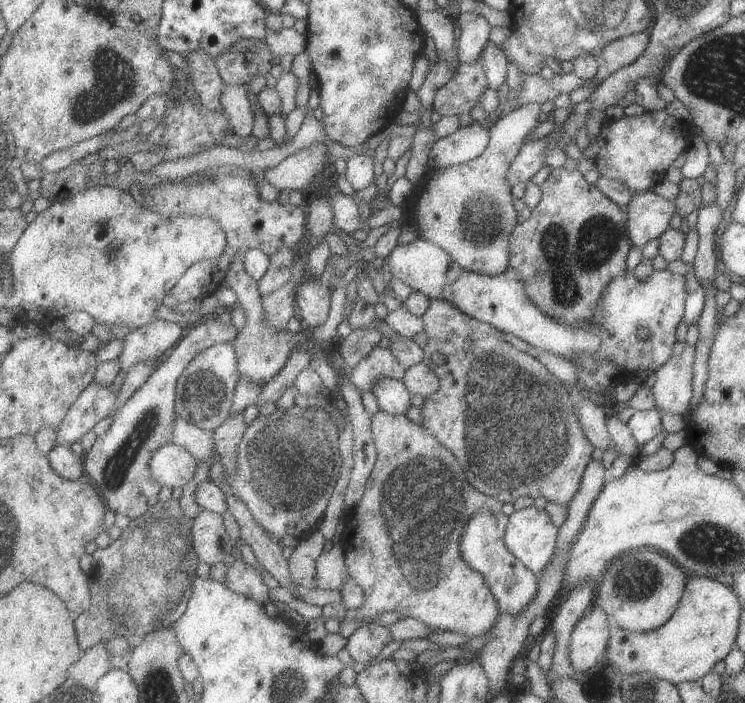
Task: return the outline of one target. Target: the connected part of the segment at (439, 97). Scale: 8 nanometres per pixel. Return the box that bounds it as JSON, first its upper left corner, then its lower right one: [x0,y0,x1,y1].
[433,54,489,117]

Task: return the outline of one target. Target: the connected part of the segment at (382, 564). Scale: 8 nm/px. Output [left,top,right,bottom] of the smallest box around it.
[338,410,503,639]

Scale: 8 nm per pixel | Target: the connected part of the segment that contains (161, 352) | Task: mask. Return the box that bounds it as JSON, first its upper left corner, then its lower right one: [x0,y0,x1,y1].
[117,319,187,374]

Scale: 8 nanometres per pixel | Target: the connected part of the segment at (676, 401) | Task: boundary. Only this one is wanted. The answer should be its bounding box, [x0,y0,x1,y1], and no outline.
[650,341,694,415]

